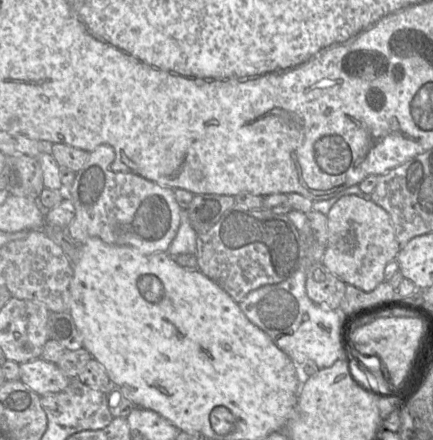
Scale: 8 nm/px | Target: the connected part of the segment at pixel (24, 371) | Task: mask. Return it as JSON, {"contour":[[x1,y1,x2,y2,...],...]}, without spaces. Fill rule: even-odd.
{"contour":[[37,358,20,364,20,380,42,396,63,391,71,378,66,376,56,363]]}

